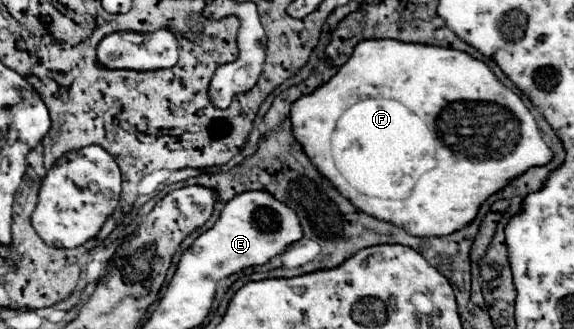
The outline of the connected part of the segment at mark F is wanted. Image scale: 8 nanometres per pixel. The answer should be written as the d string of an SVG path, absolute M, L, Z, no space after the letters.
M393 39L361 41L349 61L325 85L291 105L291 123L295 139L303 145L313 165L343 197L353 201L353 205L367 215L389 221L417 237L445 237L467 227L475 221L481 205L493 193L515 177L527 173L531 167L543 167L553 159L551 147L543 141L543 133L521 97L507 89L483 61L451 47L403 43Z

